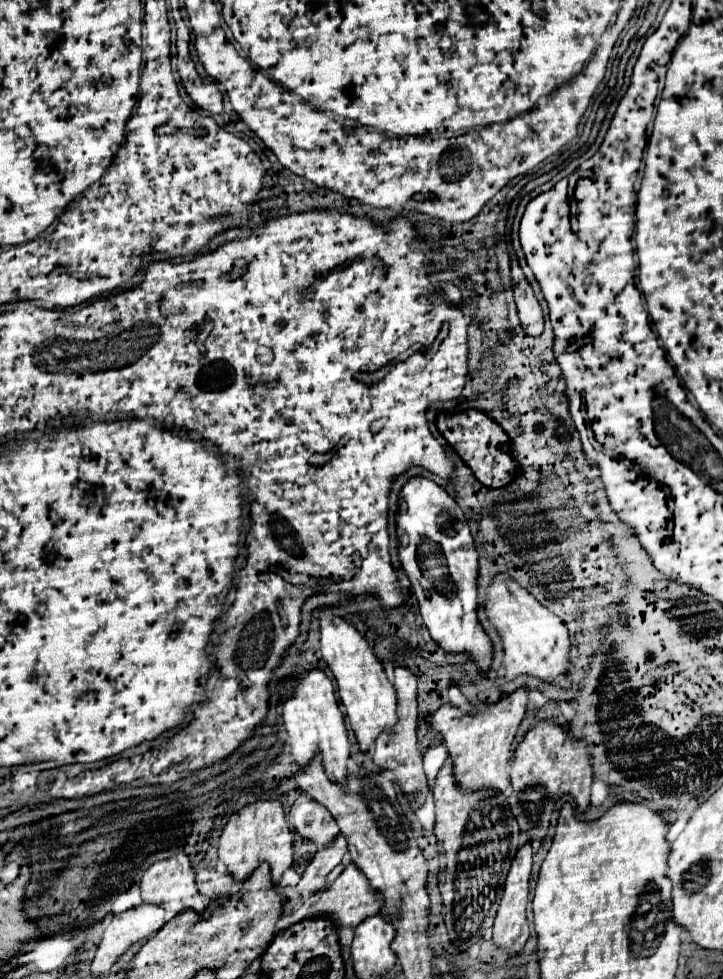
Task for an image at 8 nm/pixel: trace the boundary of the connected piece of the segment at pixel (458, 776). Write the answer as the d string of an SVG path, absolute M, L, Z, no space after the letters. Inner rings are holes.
M518 689L516 693L508 695L496 705L482 705L474 715L460 715L460 711L452 705L444 705L434 713L430 727L434 733L442 735L442 741L454 765L456 785L460 789L470 793L480 789L494 789L500 793L506 791L506 787L510 785L508 777L510 749L518 725L524 719L526 703L528 703L528 691Z

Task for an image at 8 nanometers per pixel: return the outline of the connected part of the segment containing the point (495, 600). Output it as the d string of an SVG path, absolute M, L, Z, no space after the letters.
M496 575L492 585L488 587L488 603L486 615L496 631L502 635L504 643L504 669L506 679L512 681L518 675L526 673L538 677L544 683L560 685L562 689L570 689L572 681L568 679L570 669L570 635L560 617L540 605L526 589L508 579L506 575Z

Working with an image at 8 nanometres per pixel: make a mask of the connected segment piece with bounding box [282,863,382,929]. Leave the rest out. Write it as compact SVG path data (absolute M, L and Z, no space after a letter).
M350 863L342 871L342 875L330 885L330 889L318 895L318 901L316 903L306 903L306 905L298 907L292 915L282 917L282 921L284 921L284 927L288 927L288 925L294 925L294 923L312 919L312 917L332 917L338 927L356 929L366 917L372 917L374 913L380 911L380 903L382 903L382 897L370 889L368 879Z

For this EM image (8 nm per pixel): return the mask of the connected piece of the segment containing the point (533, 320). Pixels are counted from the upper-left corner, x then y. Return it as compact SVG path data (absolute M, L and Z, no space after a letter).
M522 281L520 285L514 287L514 297L516 297L518 315L520 315L524 331L532 337L542 335L542 331L544 331L544 313L542 313L542 307L540 307L532 287L526 281Z

